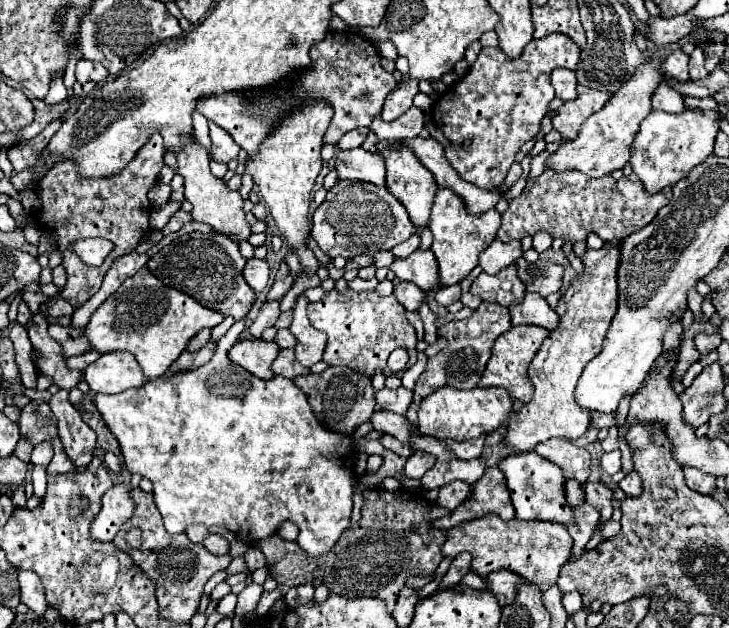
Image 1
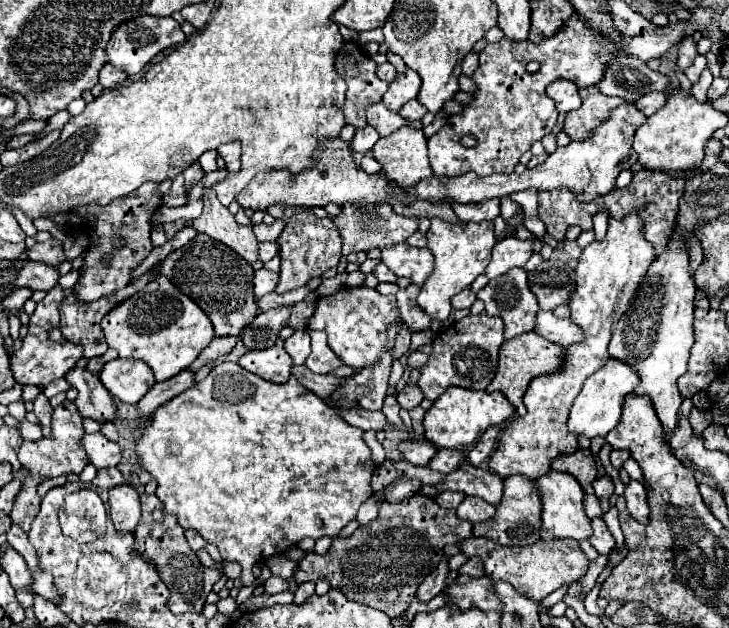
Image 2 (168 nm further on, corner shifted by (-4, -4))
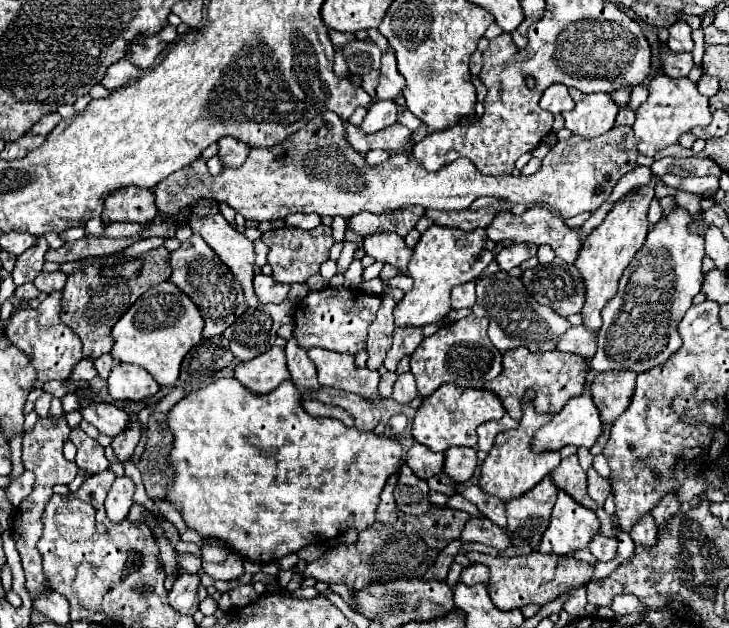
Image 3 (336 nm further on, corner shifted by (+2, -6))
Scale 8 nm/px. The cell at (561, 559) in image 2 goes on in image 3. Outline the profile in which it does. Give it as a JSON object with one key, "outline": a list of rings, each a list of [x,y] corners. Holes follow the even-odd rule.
{"outline":[[[468,552],[466,554],[470,562],[486,564],[490,570],[488,580],[488,592],[492,596],[492,602],[500,610],[512,610],[522,608],[526,604],[538,604],[544,606],[552,602],[556,596],[566,592],[572,586],[584,586],[592,578],[592,566],[576,560],[572,556],[560,556],[560,554],[542,554],[542,552],[530,552],[522,556],[502,558],[502,556],[488,556],[480,552]]]}

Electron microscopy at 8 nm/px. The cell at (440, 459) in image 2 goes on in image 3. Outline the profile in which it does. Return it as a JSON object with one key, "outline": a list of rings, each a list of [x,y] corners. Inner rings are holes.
{"outline":[[[448,448],[444,452],[444,474],[456,482],[466,482],[476,470],[476,450],[474,448]]]}

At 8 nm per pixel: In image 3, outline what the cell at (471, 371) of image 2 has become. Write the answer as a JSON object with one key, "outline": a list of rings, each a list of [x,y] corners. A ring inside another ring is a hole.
{"outline":[[[470,314],[450,326],[440,328],[436,334],[422,340],[420,348],[412,354],[410,366],[416,376],[418,392],[422,398],[428,398],[442,384],[456,384],[460,388],[484,388],[486,382],[494,380],[502,372],[502,356],[498,348],[490,344],[486,334],[488,320]]]}

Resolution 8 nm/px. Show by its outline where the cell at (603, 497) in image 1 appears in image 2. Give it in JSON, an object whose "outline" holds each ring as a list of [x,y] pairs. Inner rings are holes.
{"outline":[[[604,474],[604,476],[596,478],[592,486],[594,486],[594,494],[598,496],[598,500],[600,500],[600,504],[602,504],[602,510],[608,512],[608,508],[610,508],[610,496],[614,494],[614,484],[612,484],[610,476]]]}

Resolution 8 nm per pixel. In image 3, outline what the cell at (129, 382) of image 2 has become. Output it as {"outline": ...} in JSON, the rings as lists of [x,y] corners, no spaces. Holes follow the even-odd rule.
{"outline":[[[116,364],[108,376],[108,394],[116,402],[144,400],[160,390],[156,380],[136,364]]]}

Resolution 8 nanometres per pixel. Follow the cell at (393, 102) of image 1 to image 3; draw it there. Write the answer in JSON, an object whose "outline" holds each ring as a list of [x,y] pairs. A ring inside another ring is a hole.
{"outline":[[[392,48],[382,56],[382,66],[380,66],[380,84],[376,88],[376,98],[378,100],[394,100],[396,96],[402,94],[406,86],[404,76],[396,70],[396,58]]]}

